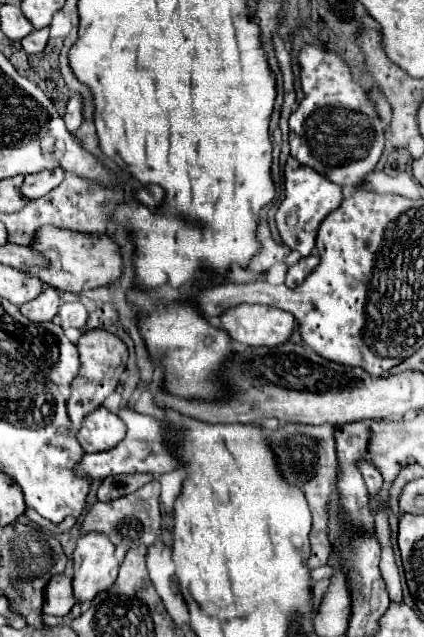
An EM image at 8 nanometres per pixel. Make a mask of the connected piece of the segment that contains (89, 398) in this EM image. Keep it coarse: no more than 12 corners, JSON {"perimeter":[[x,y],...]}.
{"perimeter":[[110,331],[76,343],[80,375],[70,385],[70,427],[116,391],[128,349]]}

